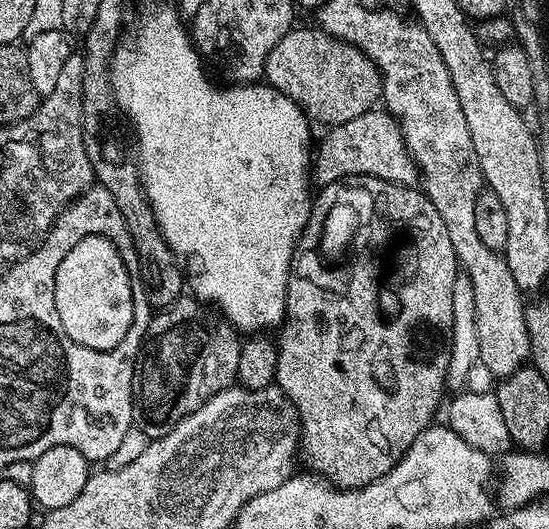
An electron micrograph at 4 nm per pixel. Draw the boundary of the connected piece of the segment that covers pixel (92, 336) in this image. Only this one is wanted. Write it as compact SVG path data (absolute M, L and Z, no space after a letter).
M90 235L67 248L54 277L54 305L69 339L98 351L108 351L120 344L133 321L133 297L130 294L133 282L110 239Z

